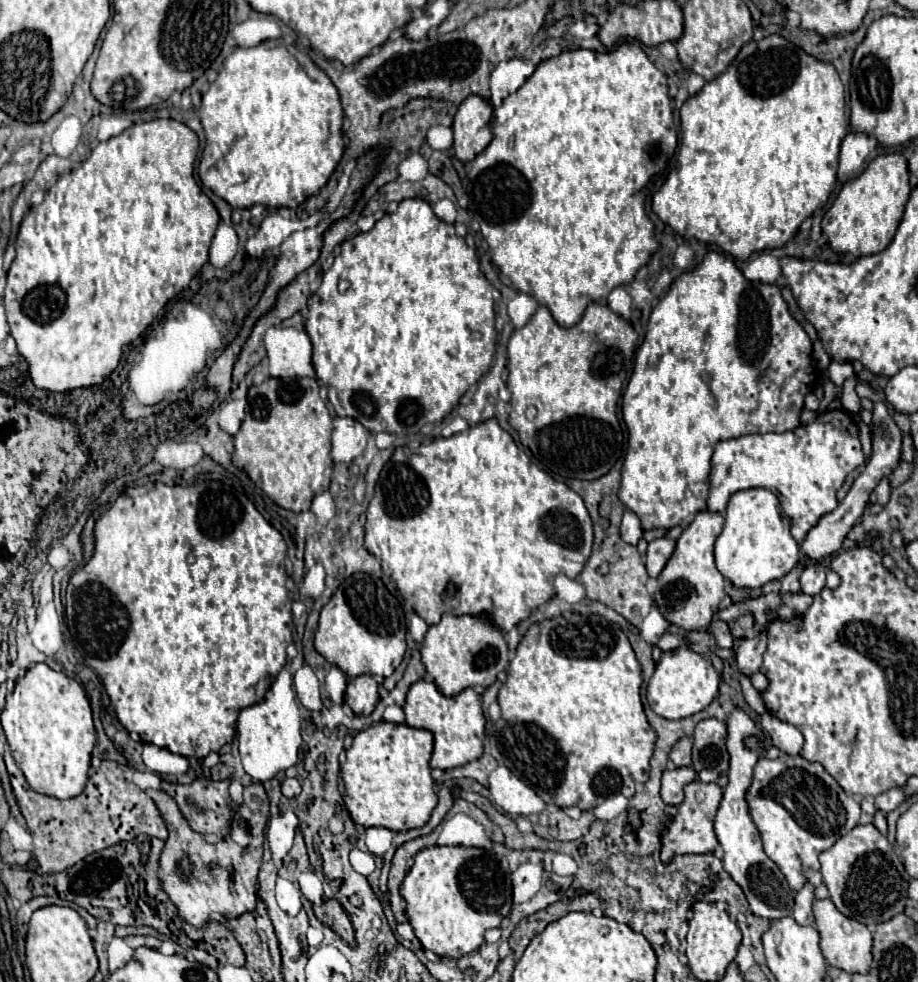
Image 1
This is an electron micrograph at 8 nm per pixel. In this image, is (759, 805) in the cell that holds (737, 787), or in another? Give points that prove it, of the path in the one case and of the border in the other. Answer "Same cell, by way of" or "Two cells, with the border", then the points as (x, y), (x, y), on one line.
Two cells, with the border (761, 755), (754, 768), (752, 783), (749, 792), (746, 794), (746, 800), (749, 804), (752, 820), (760, 833), (764, 852), (770, 859)

